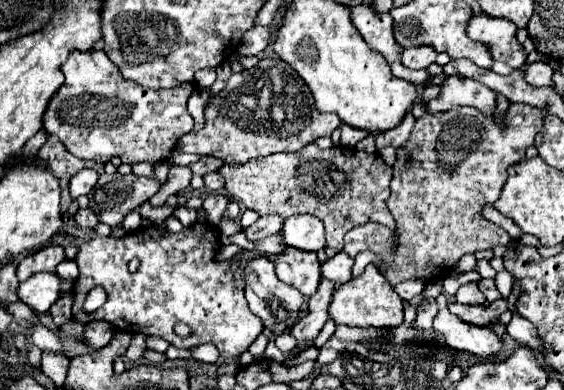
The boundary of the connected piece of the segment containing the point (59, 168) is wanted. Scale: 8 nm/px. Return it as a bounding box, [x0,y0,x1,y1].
[37,134,103,216]

